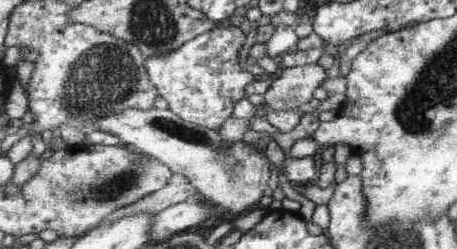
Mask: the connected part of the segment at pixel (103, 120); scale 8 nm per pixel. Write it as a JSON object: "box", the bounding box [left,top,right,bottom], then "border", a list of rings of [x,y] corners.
{"box":[90,109,272,216],"border":[[[124,109],[122,113],[100,115],[90,120],[94,120],[90,129],[117,135],[123,145],[164,162],[173,173],[187,177],[201,193],[202,199],[212,205],[222,205],[234,215],[243,216],[250,205],[260,201],[272,175],[270,161],[262,151],[256,151],[258,147],[243,140],[224,142],[218,130],[190,123],[170,109]]]}

